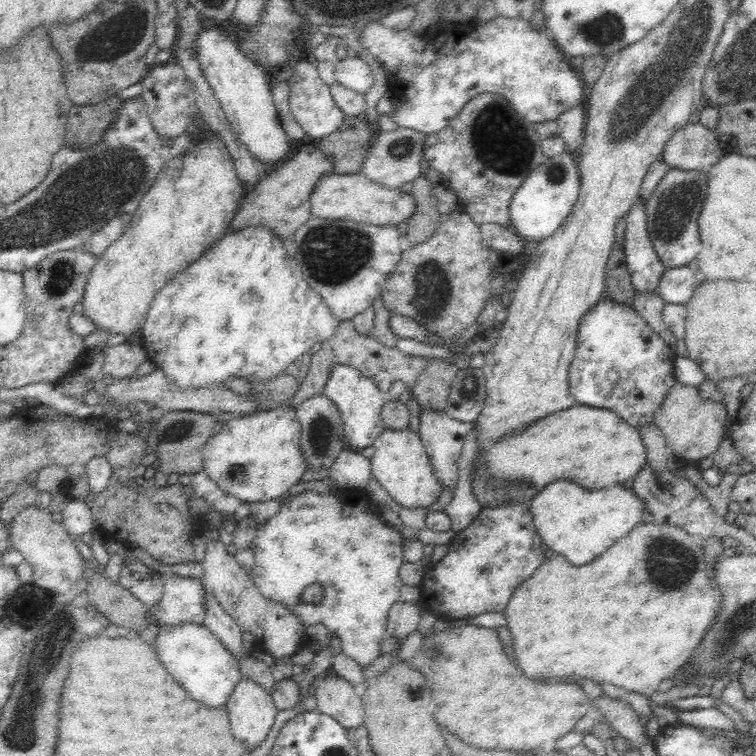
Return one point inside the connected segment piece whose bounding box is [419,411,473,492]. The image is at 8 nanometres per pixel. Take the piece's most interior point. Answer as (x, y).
(443, 437)

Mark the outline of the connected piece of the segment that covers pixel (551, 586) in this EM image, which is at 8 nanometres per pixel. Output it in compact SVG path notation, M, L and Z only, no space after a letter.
M652 522L634 528L628 536L623 536L617 542L618 544L608 548L602 556L598 556L598 560L592 560L590 564L578 566L578 568L572 568L564 555L554 554L539 566L531 578L524 580L514 590L502 614L506 619L506 628L510 630L512 640L514 640L514 644L512 644L514 658L518 660L520 670L524 672L524 676L528 680L548 682L548 680L562 680L562 678L566 678L566 681L585 678L599 684L609 683L628 692L639 692L641 695L650 696L653 692L659 690L659 684L664 679L671 679L674 672L686 663L686 660L692 656L694 650L699 646L708 626L710 626L710 622L714 620L714 616L719 610L718 592L711 584L710 567L707 565L706 555L704 554L703 544L705 540L690 536L678 526L657 525Z

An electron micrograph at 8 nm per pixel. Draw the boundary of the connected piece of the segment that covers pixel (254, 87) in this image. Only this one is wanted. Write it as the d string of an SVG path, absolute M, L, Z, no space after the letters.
M206 23L202 30L198 32L198 36L194 40L194 55L196 55L196 63L202 69L202 75L206 77L207 84L210 85L218 103L221 104L227 122L232 131L237 134L237 139L248 148L252 157L262 161L262 164L270 166L281 164L290 153L292 139L286 135L278 120L279 114L273 102L271 86L266 82L266 72L257 63L250 60L234 40L228 38L217 26L211 23Z

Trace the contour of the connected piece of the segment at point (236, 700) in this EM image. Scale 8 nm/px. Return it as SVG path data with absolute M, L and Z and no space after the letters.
M244 677L234 687L226 710L232 736L246 745L247 754L261 747L279 712L271 694Z

